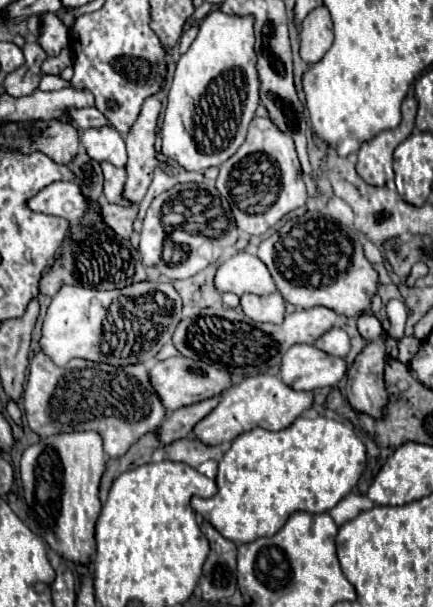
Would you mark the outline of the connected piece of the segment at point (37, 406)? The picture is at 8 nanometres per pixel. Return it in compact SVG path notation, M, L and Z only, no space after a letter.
M41 351L31 361L31 379L27 379L23 391L23 405L29 427L39 437L91 429L103 437L103 449L109 457L121 457L139 437L161 425L167 415L145 365L115 367L87 359L71 359L65 367L57 367Z

